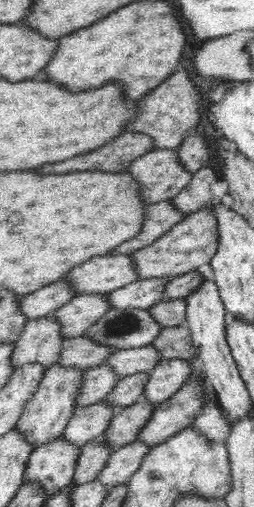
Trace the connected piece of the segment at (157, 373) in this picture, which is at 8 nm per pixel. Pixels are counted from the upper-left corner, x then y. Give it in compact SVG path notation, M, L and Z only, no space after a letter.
M162 358L157 362L157 366L149 371L141 399L155 404L165 402L187 382L189 372L191 367L186 360Z

